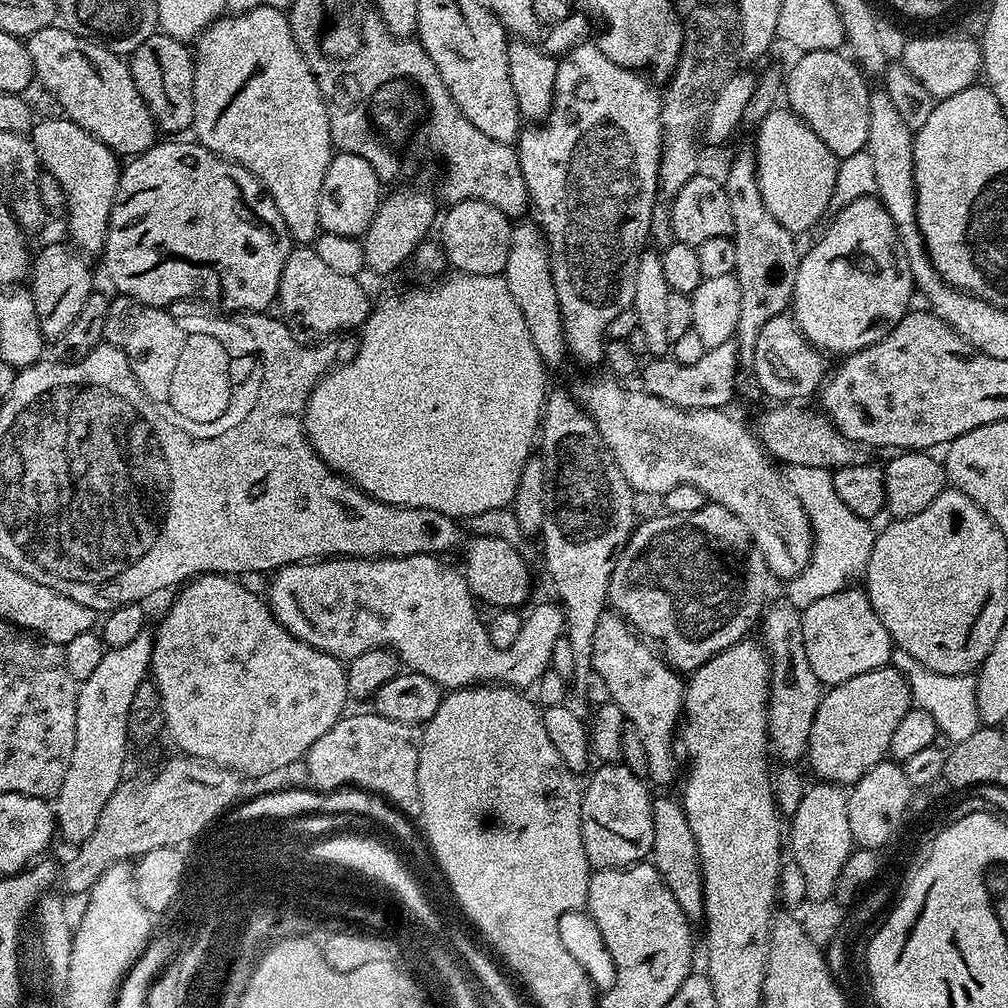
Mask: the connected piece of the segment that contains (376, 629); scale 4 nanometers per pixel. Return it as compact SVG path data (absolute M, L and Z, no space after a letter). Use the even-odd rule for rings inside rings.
M421 554L419 556L382 556L379 558L365 558L362 556L342 556L339 558L317 558L311 562L302 564L288 564L285 568L277 568L271 577L272 585L268 588L266 603L276 615L276 620L294 638L322 650L326 654L335 656L341 662L353 660L358 654L366 654L366 650L371 648L386 648L396 653L401 665L409 672L417 672L426 678L430 678L435 684L440 685L444 690L455 690L458 688L471 688L475 685L504 685L508 688L528 690L535 685L542 673L549 671L551 654L554 652L554 642L560 636L565 635L566 621L564 619L564 609L559 603L540 604L532 613L527 613L522 630L518 634L518 642L514 646L499 648L490 642L488 637L487 623L476 613L478 607L472 591L468 589L468 581L464 579L459 571L447 568L443 564L441 557L436 554Z

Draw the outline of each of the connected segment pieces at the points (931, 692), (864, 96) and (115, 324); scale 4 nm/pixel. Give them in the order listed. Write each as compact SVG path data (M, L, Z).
M901 648L893 651L890 664L906 678L906 682L910 686L913 705L926 710L926 714L930 714L934 718L936 731L945 741L951 742L955 736L970 738L970 734L974 734L982 727L976 701L975 675L938 674L934 670L922 666L922 662L918 662L918 658L906 654L906 650Z
M840 50L804 52L786 76L787 107L795 112L822 142L843 158L865 151L868 143L868 92L864 72Z
M117 295L112 300L110 314L106 314L104 340L126 354L140 389L153 402L167 401L171 374L182 351L185 335L185 329L165 309L143 304L130 296Z

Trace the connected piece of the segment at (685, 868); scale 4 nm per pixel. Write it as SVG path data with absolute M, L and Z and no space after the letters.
M657 795L652 802L652 817L654 842L650 863L656 867L670 894L674 894L674 902L682 906L689 921L699 921L704 914L704 879L700 873L698 846L694 842L694 834L690 830L690 822L688 815L684 813L683 803L679 799L671 800L668 796Z

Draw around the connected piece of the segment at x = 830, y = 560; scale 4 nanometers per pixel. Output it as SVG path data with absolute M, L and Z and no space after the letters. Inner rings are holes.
M787 465L786 479L790 490L802 502L812 523L812 557L799 576L787 581L787 603L801 610L808 608L818 598L834 596L849 587L851 576L859 577L867 569L870 550L876 541L876 532L869 521L858 518L838 498L834 490L834 478L827 468L818 466Z

